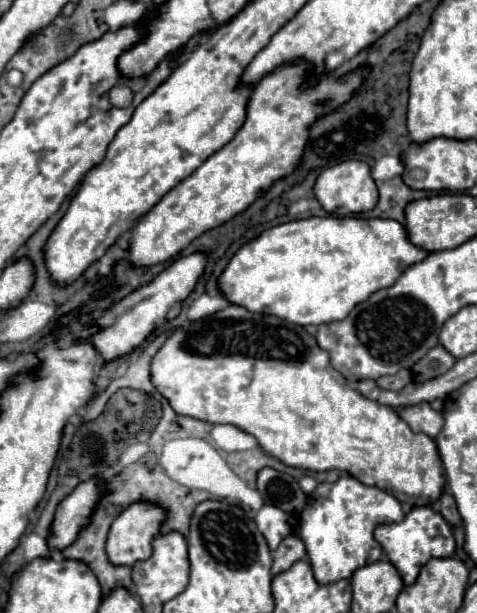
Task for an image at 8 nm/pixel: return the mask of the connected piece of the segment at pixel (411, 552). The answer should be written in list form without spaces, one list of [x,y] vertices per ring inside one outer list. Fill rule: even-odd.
[[[414,507],[404,515],[400,523],[378,525],[374,529],[374,539],[380,543],[388,561],[398,569],[404,585],[414,583],[418,571],[432,559],[432,557],[450,557],[454,555],[454,535],[450,525],[444,521],[440,513],[430,507]]]

